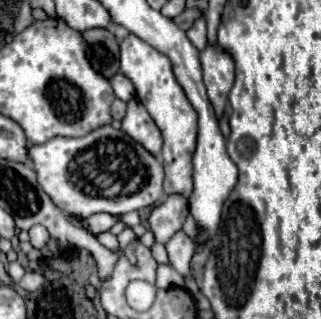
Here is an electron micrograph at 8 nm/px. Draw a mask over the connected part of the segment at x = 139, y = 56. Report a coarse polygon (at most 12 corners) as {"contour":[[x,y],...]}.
{"contour":[[128,34],[120,74],[160,128],[164,192],[190,196],[198,114],[170,60]]}

